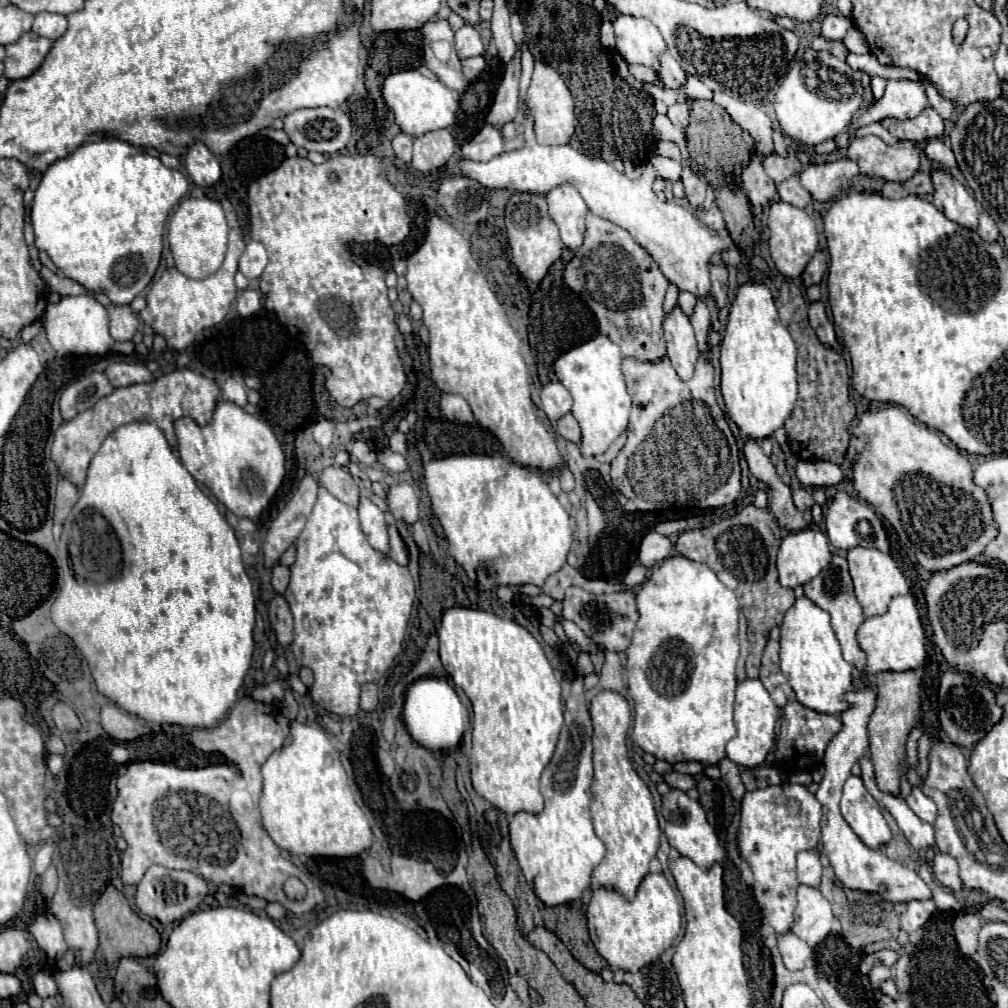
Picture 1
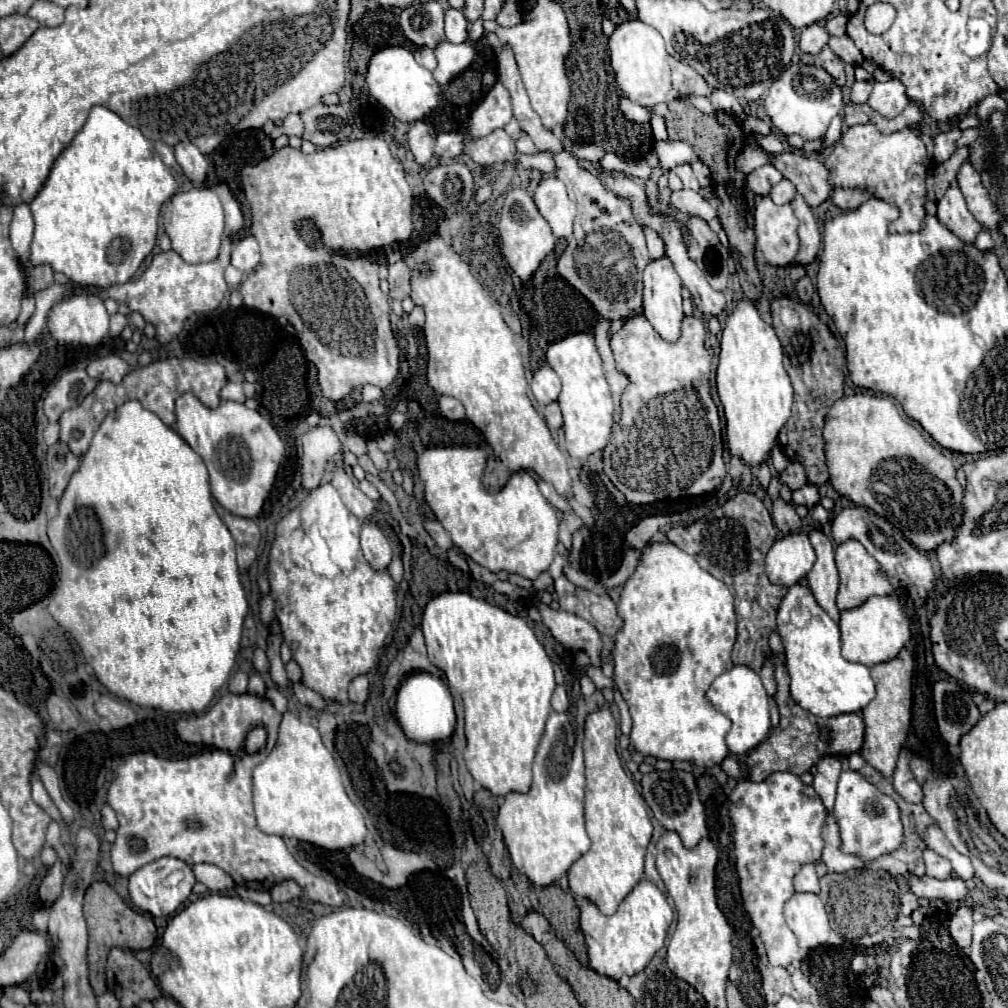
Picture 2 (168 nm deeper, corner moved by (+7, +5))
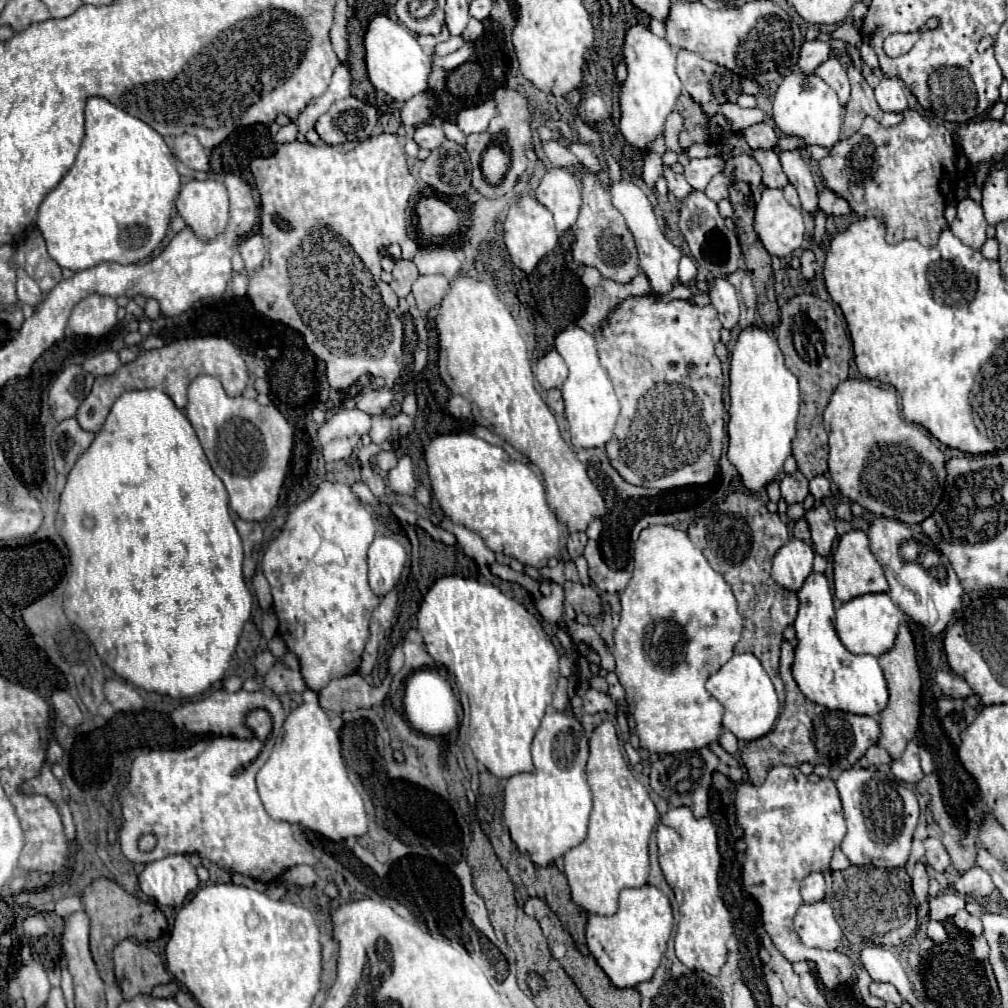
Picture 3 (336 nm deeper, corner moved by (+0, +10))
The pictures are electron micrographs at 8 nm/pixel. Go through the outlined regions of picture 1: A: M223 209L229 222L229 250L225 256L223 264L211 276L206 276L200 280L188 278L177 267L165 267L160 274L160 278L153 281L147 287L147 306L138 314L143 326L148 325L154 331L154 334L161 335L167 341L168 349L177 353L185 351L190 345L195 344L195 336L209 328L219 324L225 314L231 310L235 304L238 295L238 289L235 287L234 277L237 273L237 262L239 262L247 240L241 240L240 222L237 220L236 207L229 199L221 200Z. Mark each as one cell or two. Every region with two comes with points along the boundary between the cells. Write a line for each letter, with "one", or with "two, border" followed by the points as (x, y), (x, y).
A: one

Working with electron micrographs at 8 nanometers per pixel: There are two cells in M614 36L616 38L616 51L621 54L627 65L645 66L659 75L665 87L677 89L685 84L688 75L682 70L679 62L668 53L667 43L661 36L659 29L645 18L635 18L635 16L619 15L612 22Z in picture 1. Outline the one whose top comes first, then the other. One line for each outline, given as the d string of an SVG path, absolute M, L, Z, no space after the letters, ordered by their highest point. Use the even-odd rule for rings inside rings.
M619 15L612 26L616 38L615 50L627 65L645 66L660 75L660 56L668 49L659 29L645 18L628 15Z
M665 51L664 55L660 56L661 68L659 77L664 82L665 87L677 89L685 84L688 75L685 70L682 70L679 62L671 56L671 53Z

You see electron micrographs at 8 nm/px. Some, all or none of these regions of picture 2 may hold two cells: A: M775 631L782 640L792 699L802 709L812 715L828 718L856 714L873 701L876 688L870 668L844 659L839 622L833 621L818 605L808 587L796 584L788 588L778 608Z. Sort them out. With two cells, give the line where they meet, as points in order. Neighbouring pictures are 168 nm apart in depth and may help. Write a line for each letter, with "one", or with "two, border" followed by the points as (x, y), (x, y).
A: one

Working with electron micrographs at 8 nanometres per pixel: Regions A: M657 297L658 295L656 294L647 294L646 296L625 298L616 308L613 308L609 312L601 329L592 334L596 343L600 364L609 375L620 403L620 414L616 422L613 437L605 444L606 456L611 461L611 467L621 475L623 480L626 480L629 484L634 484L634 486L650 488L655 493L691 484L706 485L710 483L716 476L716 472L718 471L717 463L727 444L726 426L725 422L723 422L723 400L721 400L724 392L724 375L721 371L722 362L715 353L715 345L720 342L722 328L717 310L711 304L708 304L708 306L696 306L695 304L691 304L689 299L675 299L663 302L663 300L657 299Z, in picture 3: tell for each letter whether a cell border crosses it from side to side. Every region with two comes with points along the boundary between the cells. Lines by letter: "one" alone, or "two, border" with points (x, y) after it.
A: one

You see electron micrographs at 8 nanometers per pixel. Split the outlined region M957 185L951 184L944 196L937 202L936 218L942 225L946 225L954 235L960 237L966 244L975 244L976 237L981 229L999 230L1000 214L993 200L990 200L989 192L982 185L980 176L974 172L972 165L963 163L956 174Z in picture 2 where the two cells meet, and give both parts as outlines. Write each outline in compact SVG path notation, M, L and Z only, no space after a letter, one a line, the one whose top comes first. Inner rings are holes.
M968 162L963 163L958 168L955 180L974 218L983 225L983 228L999 230L1000 214L972 165Z
M951 184L944 196L937 202L936 218L946 225L954 235L960 237L966 244L975 244L976 237L983 229L971 211L968 210L966 199L959 186Z

